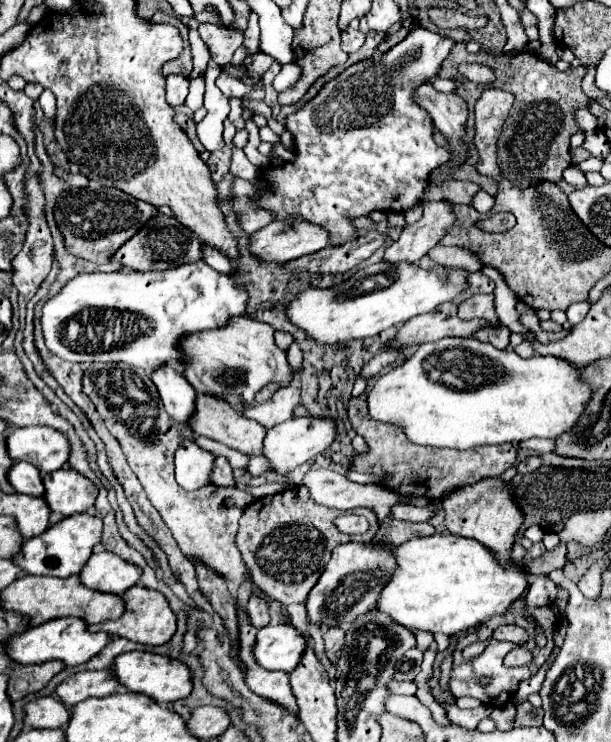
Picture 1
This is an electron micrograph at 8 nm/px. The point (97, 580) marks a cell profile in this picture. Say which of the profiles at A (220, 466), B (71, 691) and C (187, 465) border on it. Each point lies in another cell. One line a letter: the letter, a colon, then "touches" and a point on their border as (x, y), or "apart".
A: apart
B: apart
C: apart

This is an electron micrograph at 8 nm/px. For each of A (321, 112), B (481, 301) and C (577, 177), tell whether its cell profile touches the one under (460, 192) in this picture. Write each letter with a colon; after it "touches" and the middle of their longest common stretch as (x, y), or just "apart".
A: touches (424, 192)
B: apart
C: apart

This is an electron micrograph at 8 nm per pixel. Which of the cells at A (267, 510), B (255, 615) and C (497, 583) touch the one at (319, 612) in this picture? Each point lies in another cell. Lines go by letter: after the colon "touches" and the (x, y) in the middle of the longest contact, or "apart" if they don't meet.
A: touches (329, 560)
B: apart
C: touches (388, 577)

